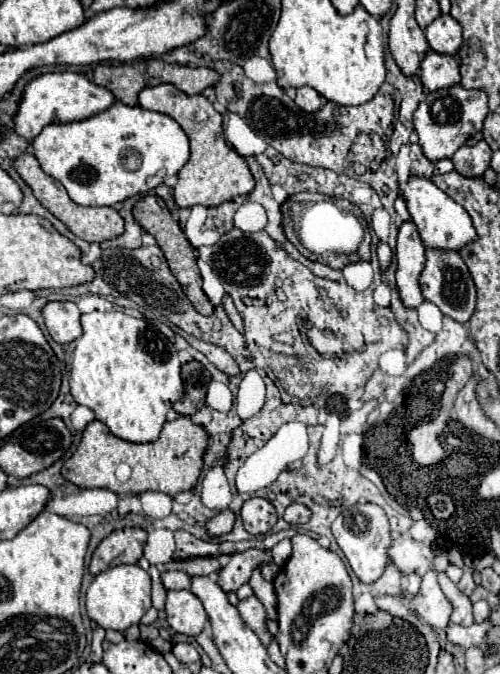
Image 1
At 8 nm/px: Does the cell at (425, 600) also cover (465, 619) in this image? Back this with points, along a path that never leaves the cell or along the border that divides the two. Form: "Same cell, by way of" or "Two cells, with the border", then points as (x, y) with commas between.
Two cells, with the border (437, 571), (438, 583), (453, 607), (449, 624)

